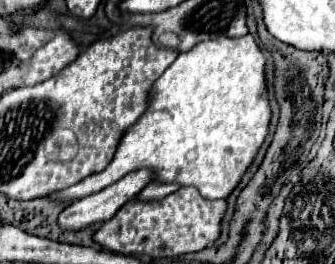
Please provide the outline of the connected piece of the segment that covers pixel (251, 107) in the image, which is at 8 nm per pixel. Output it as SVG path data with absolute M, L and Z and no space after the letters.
M251 34L241 38L217 38L209 42L199 42L189 52L181 52L179 58L153 84L151 104L147 112L137 120L133 128L127 130L115 152L113 162L99 176L89 176L81 180L81 184L75 184L65 192L55 192L51 198L73 200L89 196L139 168L153 168L157 174L157 182L177 182L181 186L195 186L201 196L209 200L227 198L239 186L243 174L253 164L269 132L271 106L265 84L265 64L265 56Z

